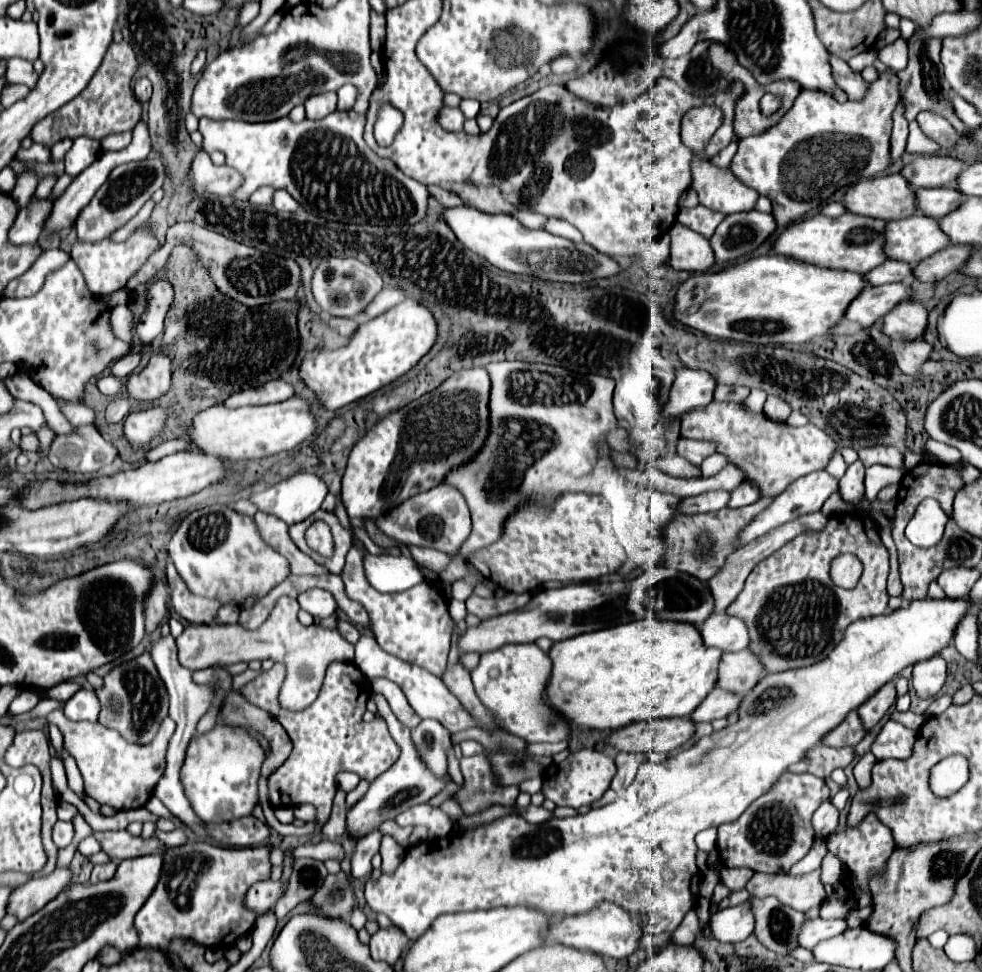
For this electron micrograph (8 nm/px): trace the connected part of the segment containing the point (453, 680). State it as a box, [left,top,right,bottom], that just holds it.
[441,660,497,730]

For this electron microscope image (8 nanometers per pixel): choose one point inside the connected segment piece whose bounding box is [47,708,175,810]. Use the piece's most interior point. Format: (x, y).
(123, 775)

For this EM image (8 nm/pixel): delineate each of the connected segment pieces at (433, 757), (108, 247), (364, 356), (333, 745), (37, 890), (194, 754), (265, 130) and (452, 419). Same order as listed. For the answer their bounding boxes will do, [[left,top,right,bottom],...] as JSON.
[[411,720,451,774],[71,226,161,296],[301,298,439,410],[239,662,401,826],[9,866,73,920],[183,726,263,822],[199,112,429,226],[341,368,491,522]]

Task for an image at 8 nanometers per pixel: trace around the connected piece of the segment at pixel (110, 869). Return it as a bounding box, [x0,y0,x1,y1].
[89,860,117,884]

